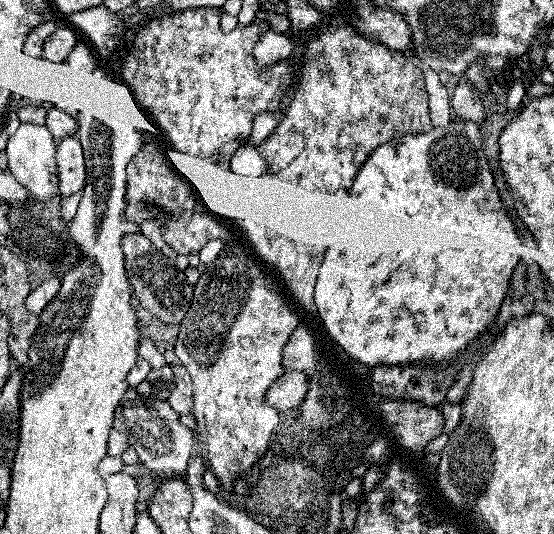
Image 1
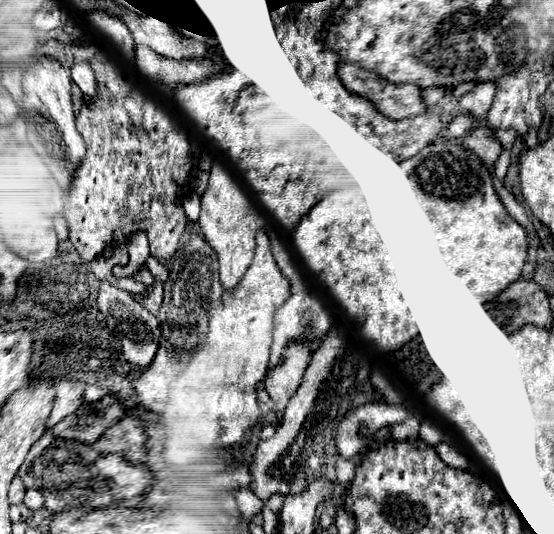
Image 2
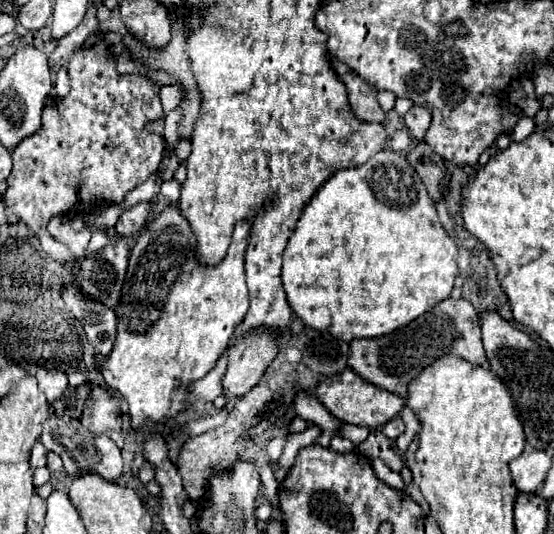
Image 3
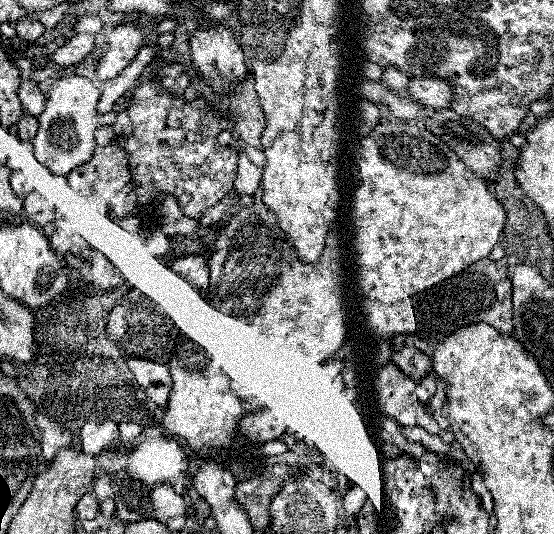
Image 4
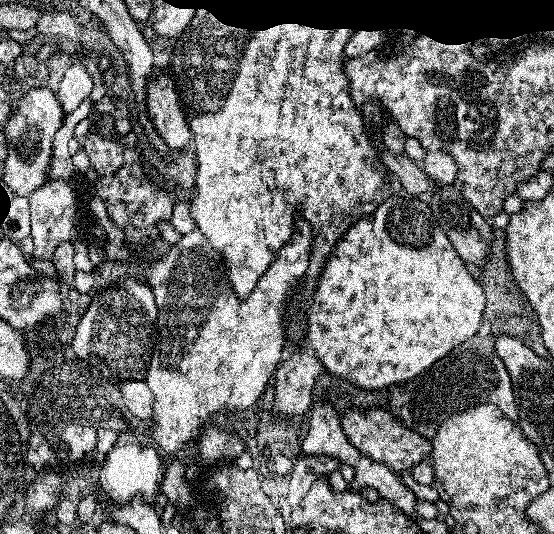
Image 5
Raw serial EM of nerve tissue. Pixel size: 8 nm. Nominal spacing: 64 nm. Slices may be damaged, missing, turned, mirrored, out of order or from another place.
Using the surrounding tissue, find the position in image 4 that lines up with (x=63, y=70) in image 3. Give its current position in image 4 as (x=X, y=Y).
(x=122, y=101)

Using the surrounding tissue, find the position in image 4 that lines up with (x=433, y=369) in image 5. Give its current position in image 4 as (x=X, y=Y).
(x=436, y=288)

